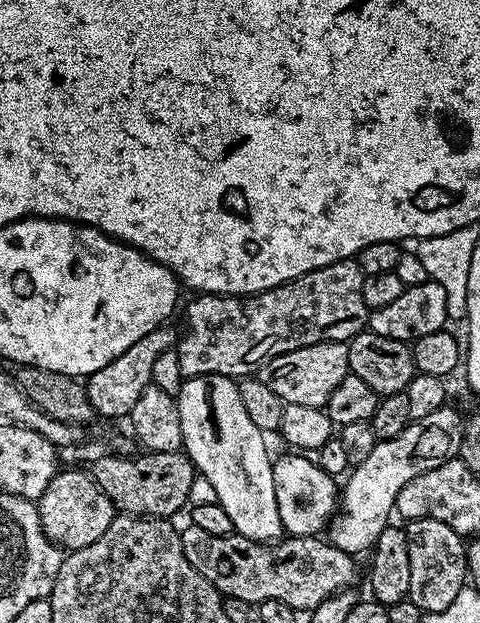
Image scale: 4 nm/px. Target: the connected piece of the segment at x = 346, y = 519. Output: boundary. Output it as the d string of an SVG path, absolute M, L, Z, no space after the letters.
M444 406L441 410L433 410L426 418L412 420L399 437L375 443L373 454L369 454L365 462L354 465L346 477L347 485L342 485L341 510L336 511L330 521L329 542L352 554L374 549L377 538L389 526L387 519L393 516L401 486L459 456L464 423L462 415L459 417L451 406Z

